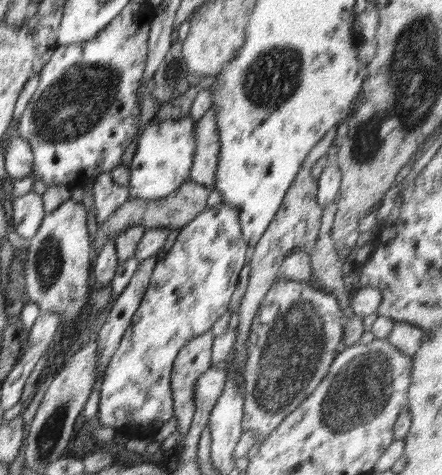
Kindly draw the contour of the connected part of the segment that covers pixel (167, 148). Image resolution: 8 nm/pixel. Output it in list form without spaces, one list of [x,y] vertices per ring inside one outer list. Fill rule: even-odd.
[[[188,116],[181,120],[171,120],[148,124],[137,142],[135,156],[129,164],[130,180],[128,185],[129,199],[157,200],[175,192],[186,180],[195,157],[195,122]]]

